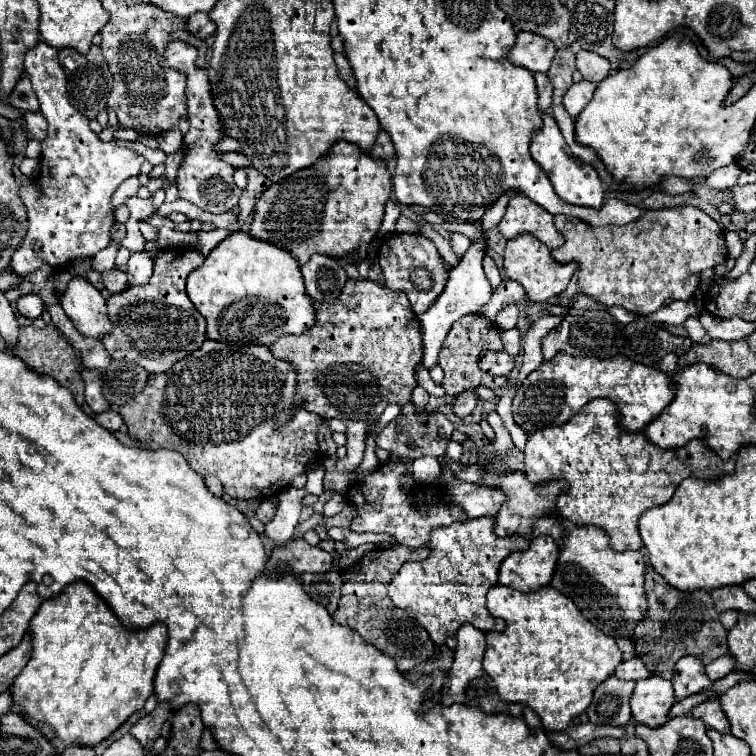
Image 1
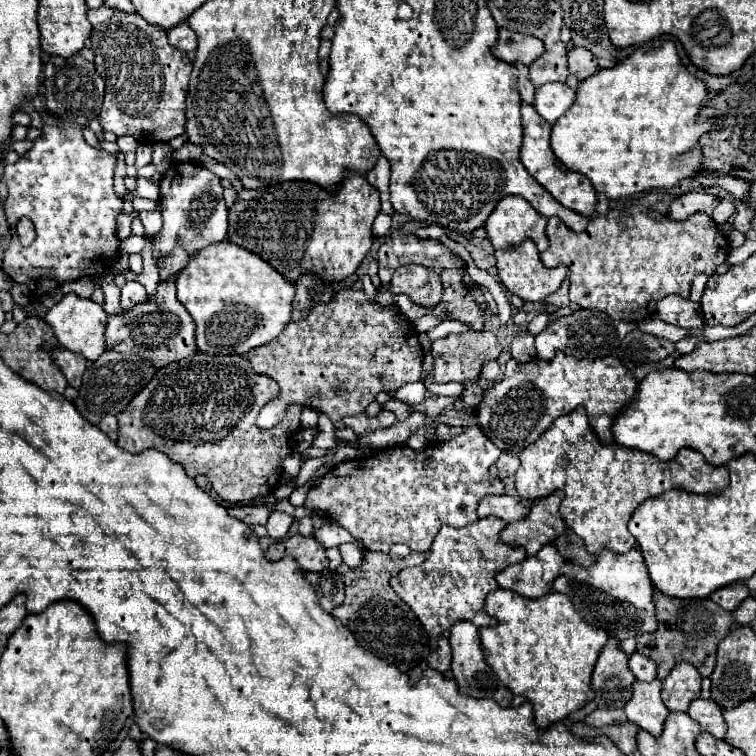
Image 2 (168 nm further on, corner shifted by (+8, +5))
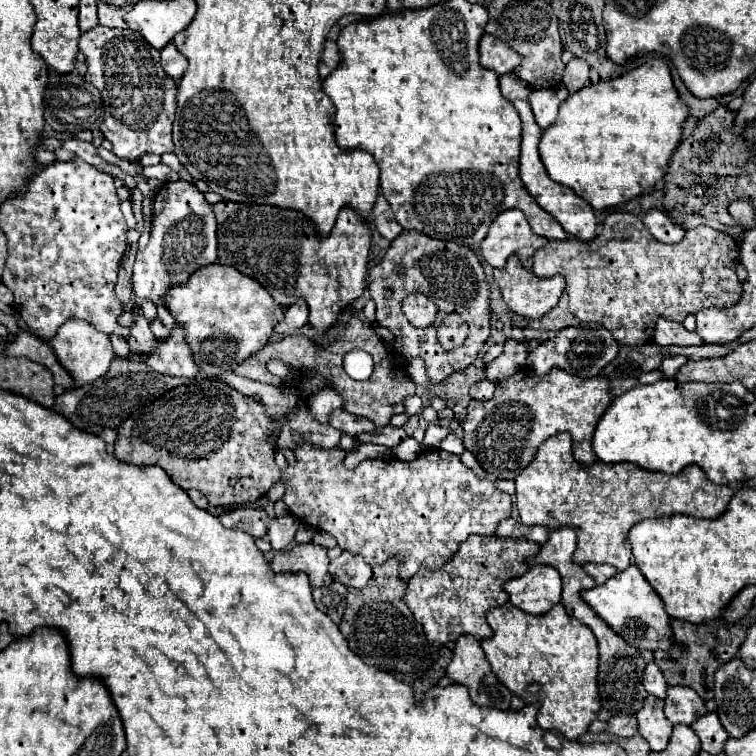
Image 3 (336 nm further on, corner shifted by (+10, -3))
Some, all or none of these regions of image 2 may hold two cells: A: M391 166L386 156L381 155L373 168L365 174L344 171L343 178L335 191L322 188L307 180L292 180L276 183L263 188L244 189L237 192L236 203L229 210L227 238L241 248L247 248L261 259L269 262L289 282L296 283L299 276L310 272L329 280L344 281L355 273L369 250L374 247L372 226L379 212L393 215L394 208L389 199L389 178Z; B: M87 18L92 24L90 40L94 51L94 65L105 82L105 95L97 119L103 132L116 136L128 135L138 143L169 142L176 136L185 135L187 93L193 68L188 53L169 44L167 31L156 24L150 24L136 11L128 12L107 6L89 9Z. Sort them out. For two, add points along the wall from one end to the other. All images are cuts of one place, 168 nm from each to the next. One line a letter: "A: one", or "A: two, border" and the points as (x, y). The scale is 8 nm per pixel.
A: two, border (365, 174), (364, 177), (379, 192), (381, 210)
B: one

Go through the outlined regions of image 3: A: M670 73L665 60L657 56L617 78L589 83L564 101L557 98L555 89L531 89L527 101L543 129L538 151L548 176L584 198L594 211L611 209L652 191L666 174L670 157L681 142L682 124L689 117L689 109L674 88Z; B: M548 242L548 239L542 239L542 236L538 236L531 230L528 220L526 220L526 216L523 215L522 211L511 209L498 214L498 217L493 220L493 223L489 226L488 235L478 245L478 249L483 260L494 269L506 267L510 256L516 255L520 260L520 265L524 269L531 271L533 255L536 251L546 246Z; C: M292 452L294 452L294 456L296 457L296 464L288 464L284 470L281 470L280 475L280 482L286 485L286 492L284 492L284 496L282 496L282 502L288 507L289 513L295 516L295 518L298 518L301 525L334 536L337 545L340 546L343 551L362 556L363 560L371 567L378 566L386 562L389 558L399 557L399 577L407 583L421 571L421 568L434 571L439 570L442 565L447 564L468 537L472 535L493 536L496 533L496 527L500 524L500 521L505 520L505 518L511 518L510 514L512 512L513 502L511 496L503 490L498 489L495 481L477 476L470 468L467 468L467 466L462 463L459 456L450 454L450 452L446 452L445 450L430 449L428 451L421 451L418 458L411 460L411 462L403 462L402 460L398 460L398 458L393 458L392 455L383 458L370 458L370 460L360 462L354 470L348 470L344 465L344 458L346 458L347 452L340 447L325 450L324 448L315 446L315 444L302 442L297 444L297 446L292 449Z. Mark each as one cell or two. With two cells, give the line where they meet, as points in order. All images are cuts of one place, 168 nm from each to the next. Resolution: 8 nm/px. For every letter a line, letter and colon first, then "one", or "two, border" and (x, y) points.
A: two, border (561, 101), (555, 120), (543, 129)
B: one
C: one

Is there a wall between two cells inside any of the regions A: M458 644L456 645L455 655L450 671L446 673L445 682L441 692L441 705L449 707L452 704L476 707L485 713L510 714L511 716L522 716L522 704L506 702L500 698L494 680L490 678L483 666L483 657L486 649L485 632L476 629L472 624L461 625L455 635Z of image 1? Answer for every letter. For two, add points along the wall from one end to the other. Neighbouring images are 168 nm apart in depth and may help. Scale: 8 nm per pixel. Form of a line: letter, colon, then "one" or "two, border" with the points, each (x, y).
A: one

